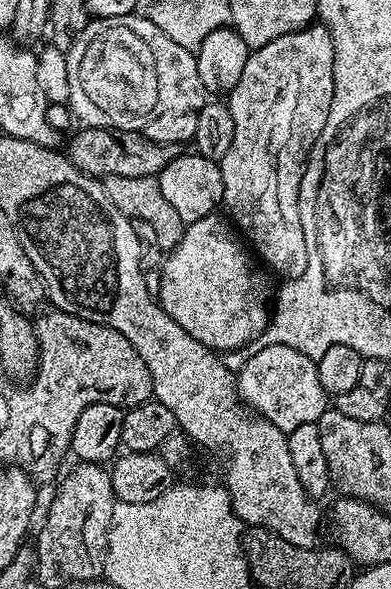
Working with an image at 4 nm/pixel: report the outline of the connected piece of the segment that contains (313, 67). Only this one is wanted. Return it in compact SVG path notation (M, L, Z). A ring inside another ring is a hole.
M319 21L255 48L249 54L246 69L242 69L242 77L238 77L238 85L234 85L226 95L226 104L234 119L234 141L226 155L219 159L223 206L228 207L231 222L239 228L262 263L264 258L263 266L269 272L277 271L284 281L302 277L308 264L304 256L306 241L303 237L292 239L291 231L297 230L300 222L298 197L304 164L322 133L322 125L326 125L326 117L330 117L330 101L334 101L334 41L327 27Z

